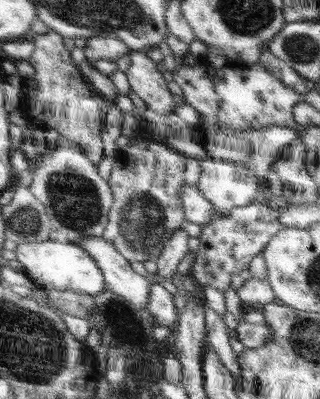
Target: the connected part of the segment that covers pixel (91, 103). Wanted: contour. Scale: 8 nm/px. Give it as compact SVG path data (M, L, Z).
M48 29L45 34L31 34L29 38L35 48L27 61L34 67L35 73L33 77L23 78L19 111L28 124L34 124L42 130L56 129L61 139L80 147L86 157L97 165L103 156L100 132L108 120L107 113L112 103L104 100L86 83L78 66L72 61L71 51L62 42L64 37L59 33Z

